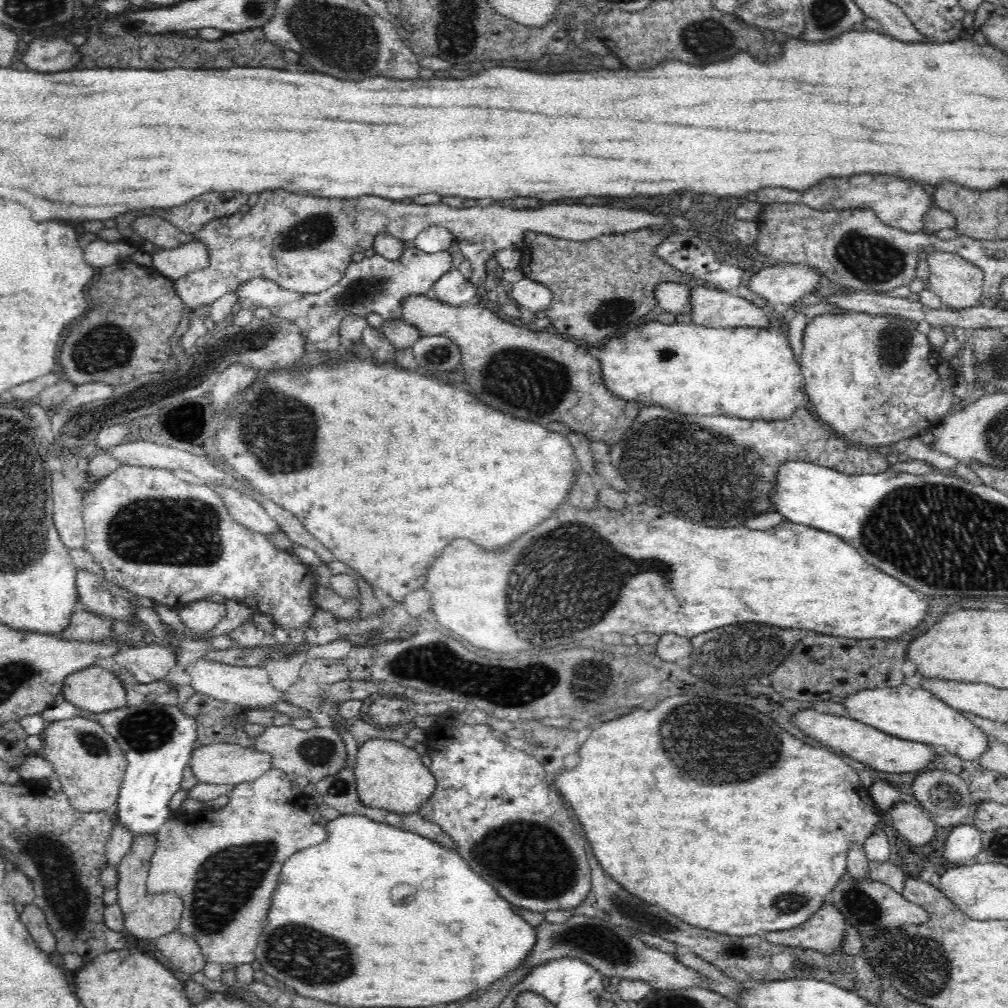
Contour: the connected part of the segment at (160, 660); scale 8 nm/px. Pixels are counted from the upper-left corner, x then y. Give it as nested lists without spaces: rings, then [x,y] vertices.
[[[146,645],[140,648],[126,648],[114,654],[113,660],[134,675],[138,682],[150,684],[165,680],[167,674],[176,668],[177,646]]]

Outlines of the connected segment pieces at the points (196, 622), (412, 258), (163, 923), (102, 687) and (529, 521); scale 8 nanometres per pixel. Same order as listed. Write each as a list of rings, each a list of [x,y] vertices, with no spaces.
[[[204,599],[178,609],[180,620],[188,629],[207,631],[216,626],[228,612],[226,604],[218,604],[212,600]]]
[[[418,247],[406,248],[402,251],[400,258],[387,259],[376,253],[369,258],[364,257],[360,262],[352,261],[346,269],[344,276],[334,286],[319,292],[318,294],[306,293],[302,291],[288,290],[280,287],[276,281],[268,278],[253,278],[239,286],[235,291],[237,303],[240,308],[256,310],[260,307],[266,307],[271,310],[271,315],[280,315],[292,323],[296,323],[303,331],[303,336],[307,340],[307,353],[309,356],[324,354],[328,351],[338,351],[340,349],[340,323],[349,314],[358,314],[366,317],[370,312],[376,312],[385,320],[398,320],[401,318],[401,302],[406,295],[411,294],[431,294],[431,286],[446,271],[452,268],[452,252],[449,249],[439,251],[424,251]]]
[[[138,834],[133,839],[134,842],[130,850],[123,856],[119,868],[118,880],[118,896],[117,903],[120,904],[126,922],[124,924],[125,931],[130,935],[143,940],[156,940],[168,932],[178,930],[184,908],[184,899],[182,895],[174,893],[174,891],[156,891],[150,893],[146,884],[149,880],[149,871],[152,856],[156,854],[159,846],[159,834]]]
[[[89,666],[65,678],[61,691],[65,700],[89,711],[112,710],[126,704],[128,687],[102,666]]]
[[[372,356],[354,358],[350,362],[342,362],[340,366],[338,362],[324,362],[316,366],[302,364],[260,372],[248,388],[244,388],[226,405],[226,410],[222,412],[220,430],[214,433],[211,447],[232,471],[239,477],[246,478],[250,486],[298,517],[308,532],[326,545],[337,560],[356,570],[371,586],[382,589],[400,606],[408,594],[424,586],[432,564],[442,554],[450,538],[470,538],[480,546],[490,546],[490,550],[494,550],[494,546],[506,546],[510,538],[516,538],[518,534],[522,534],[522,530],[530,530],[530,526],[542,522],[542,518],[546,518],[546,514],[550,514],[550,510],[554,510],[558,502],[566,501],[565,496],[577,466],[574,450],[566,434],[548,430],[545,424],[528,422],[522,418],[514,418],[502,410],[494,410],[478,396],[466,390],[458,390],[454,384],[440,382],[421,369],[402,368],[394,359],[379,362]]]

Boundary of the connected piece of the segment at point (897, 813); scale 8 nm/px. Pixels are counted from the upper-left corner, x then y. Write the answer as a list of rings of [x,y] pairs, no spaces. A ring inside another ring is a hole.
[[[898,802],[889,813],[898,833],[913,845],[924,846],[936,836],[937,826],[925,809],[911,803]]]

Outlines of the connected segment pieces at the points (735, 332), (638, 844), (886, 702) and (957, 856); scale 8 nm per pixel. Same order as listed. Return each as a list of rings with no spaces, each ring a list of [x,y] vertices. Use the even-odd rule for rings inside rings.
[[[646,322],[634,330],[628,330],[621,338],[610,340],[600,352],[598,361],[601,366],[601,375],[610,393],[618,398],[623,398],[629,402],[641,402],[646,406],[658,406],[682,412],[682,414],[734,414],[738,418],[790,418],[790,414],[798,407],[807,403],[807,395],[802,392],[803,376],[799,362],[795,360],[794,352],[786,336],[785,329],[778,324],[770,329],[754,329],[753,327],[706,327],[702,324],[664,324],[664,322]]]
[[[680,694],[680,696],[664,698],[658,706],[650,710],[638,708],[626,716],[608,718],[601,722],[604,724],[599,724],[598,728],[594,728],[590,738],[581,745],[582,756],[578,764],[574,768],[562,768],[558,771],[554,778],[555,790],[564,796],[564,800],[568,800],[568,804],[572,804],[572,810],[576,812],[578,822],[582,824],[594,854],[598,856],[602,868],[612,880],[616,880],[624,890],[628,890],[636,898],[652,906],[660,906],[662,910],[674,914],[676,918],[688,924],[696,924],[698,928],[748,937],[757,935],[756,932],[760,930],[774,932],[788,930],[802,924],[826,900],[825,896],[829,890],[847,872],[848,844],[858,842],[863,846],[863,842],[876,828],[884,827],[883,818],[870,797],[869,789],[864,787],[856,774],[857,770],[846,764],[840,753],[837,754],[830,748],[816,748],[816,746],[802,742],[800,737],[790,734],[790,731],[786,731],[780,723],[774,722],[768,714],[758,712],[754,706],[724,702],[724,700],[710,698],[710,696]],[[732,716],[742,718],[746,728],[744,724],[742,726],[738,722],[734,724]]]
[[[904,683],[891,687],[866,687],[846,695],[844,708],[849,717],[868,726],[898,738],[948,750],[964,760],[978,760],[987,747],[986,733],[970,719],[965,718],[960,711],[954,710],[922,687],[914,688]]]
[[[964,824],[954,827],[943,844],[943,856],[954,864],[970,863],[981,858],[981,832],[973,825]]]

